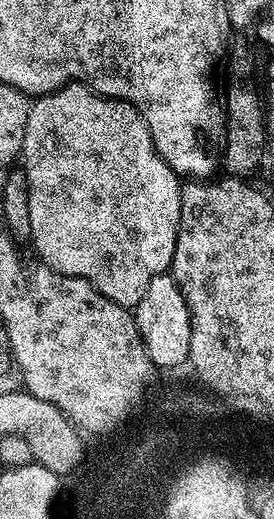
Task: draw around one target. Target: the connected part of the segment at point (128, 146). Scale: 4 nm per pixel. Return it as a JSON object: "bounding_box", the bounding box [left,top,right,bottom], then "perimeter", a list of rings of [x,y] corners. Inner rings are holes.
{"bounding_box":[21,83,181,307],"perimeter":[[[86,83],[63,85],[51,93],[32,100],[29,111],[29,124],[25,127],[25,143],[21,154],[21,167],[29,179],[29,240],[35,244],[35,253],[40,262],[48,265],[53,271],[63,273],[67,277],[79,277],[87,281],[105,299],[118,305],[134,307],[155,275],[168,272],[173,259],[173,251],[177,247],[177,231],[181,219],[181,177],[174,173],[161,159],[161,155],[153,147],[153,135],[149,135],[149,127],[145,119],[127,101],[118,101],[115,97],[103,97]]]}

